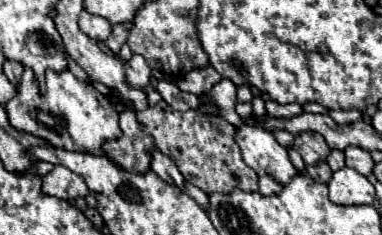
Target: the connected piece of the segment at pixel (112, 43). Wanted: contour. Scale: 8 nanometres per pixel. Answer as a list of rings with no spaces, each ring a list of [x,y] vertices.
[[[124,22],[124,24],[114,24],[112,26],[112,34],[108,36],[106,40],[106,46],[112,50],[112,52],[118,52],[120,46],[126,42],[126,36],[128,36],[128,30],[130,30],[130,22]]]

